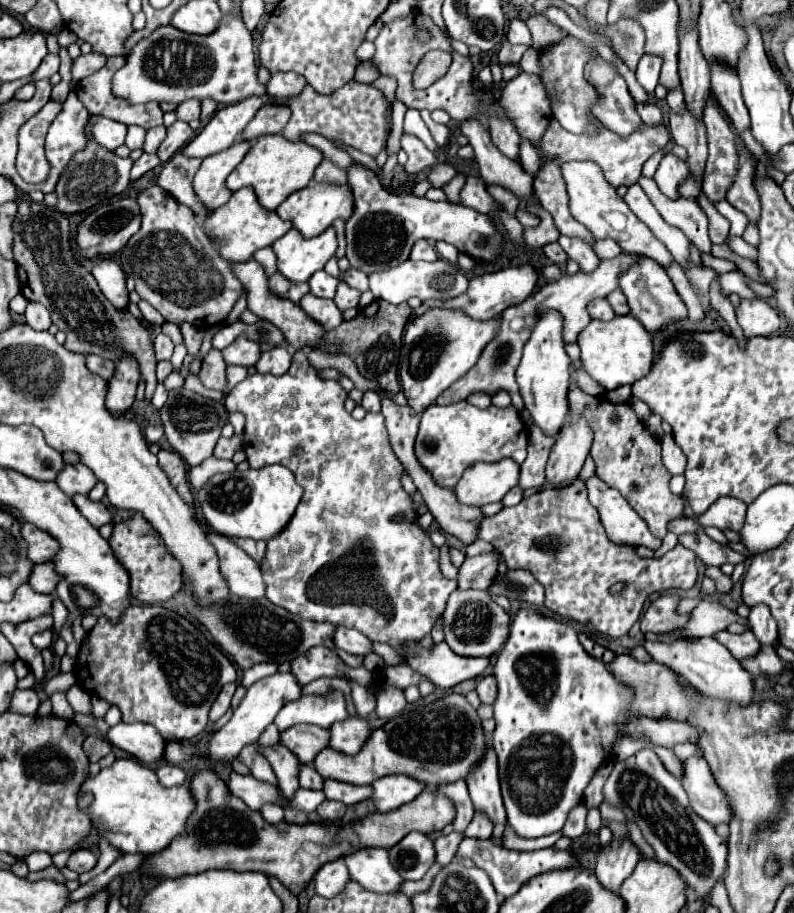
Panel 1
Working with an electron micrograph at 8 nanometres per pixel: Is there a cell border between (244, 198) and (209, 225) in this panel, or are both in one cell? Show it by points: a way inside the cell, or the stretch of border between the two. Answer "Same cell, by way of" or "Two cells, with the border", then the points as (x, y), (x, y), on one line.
Same cell, by way of (233, 216)

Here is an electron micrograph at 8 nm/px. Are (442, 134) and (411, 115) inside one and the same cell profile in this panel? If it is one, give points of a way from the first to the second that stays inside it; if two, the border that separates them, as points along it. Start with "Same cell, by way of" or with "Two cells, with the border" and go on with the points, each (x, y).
Two cells, with the border (421, 111), (422, 120), (439, 147)

